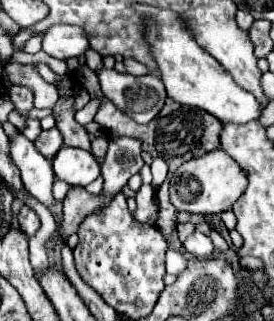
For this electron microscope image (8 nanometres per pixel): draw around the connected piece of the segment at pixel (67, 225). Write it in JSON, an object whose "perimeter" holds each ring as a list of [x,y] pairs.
{"perimeter":[[[71,187],[65,201],[63,201],[63,223],[57,227],[57,231],[49,237],[49,241],[45,243],[45,247],[53,247],[57,243],[57,239],[67,239],[71,233],[77,231],[79,223],[91,215],[93,211],[97,211],[99,207],[103,207],[107,203],[107,199],[103,195],[91,195],[87,193],[83,187]]]}

